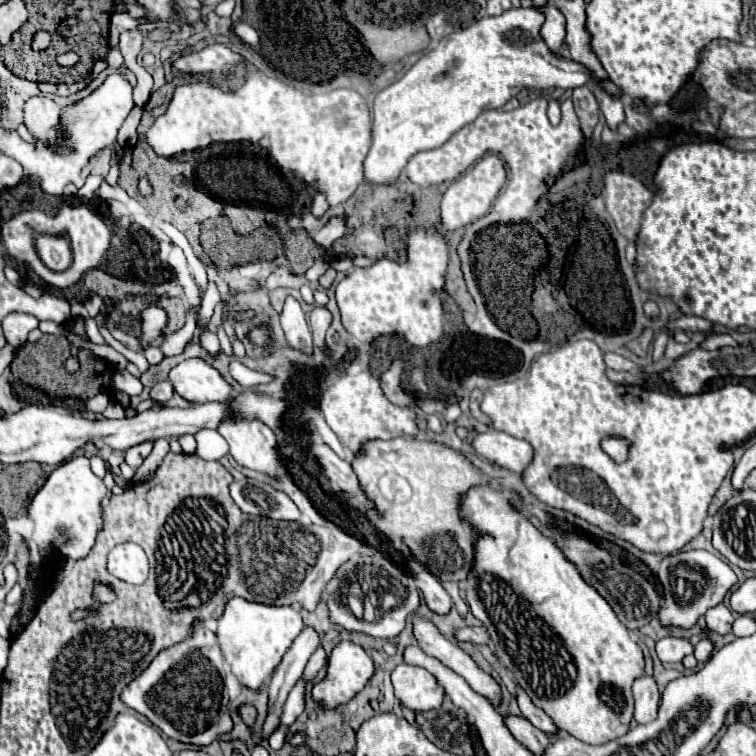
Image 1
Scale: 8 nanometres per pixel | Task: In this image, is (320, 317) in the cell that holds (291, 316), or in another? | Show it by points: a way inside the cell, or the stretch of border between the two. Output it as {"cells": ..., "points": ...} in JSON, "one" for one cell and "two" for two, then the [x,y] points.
{"cells":"two","points":[[307,312],[310,331],[312,331],[312,341],[314,342],[315,346]]}

